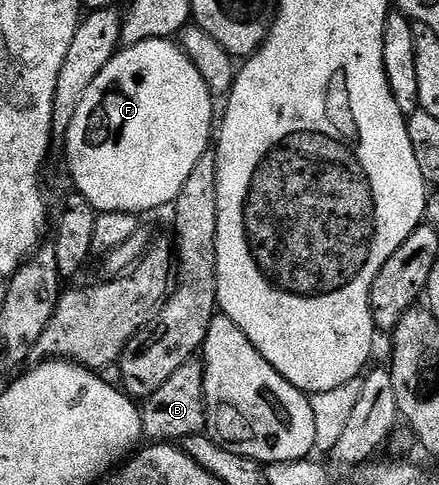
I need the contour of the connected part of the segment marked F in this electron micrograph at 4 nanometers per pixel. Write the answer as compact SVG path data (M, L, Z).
M174 39L126 45L116 52L109 66L97 74L93 86L85 90L85 98L81 98L81 106L77 106L77 118L67 131L67 168L75 183L74 191L89 198L98 213L144 214L166 204L167 207L174 205L185 186L185 178L193 174L193 166L197 166L212 147L217 108L215 112L211 103L213 97L205 78L197 74L197 66L193 66Z

